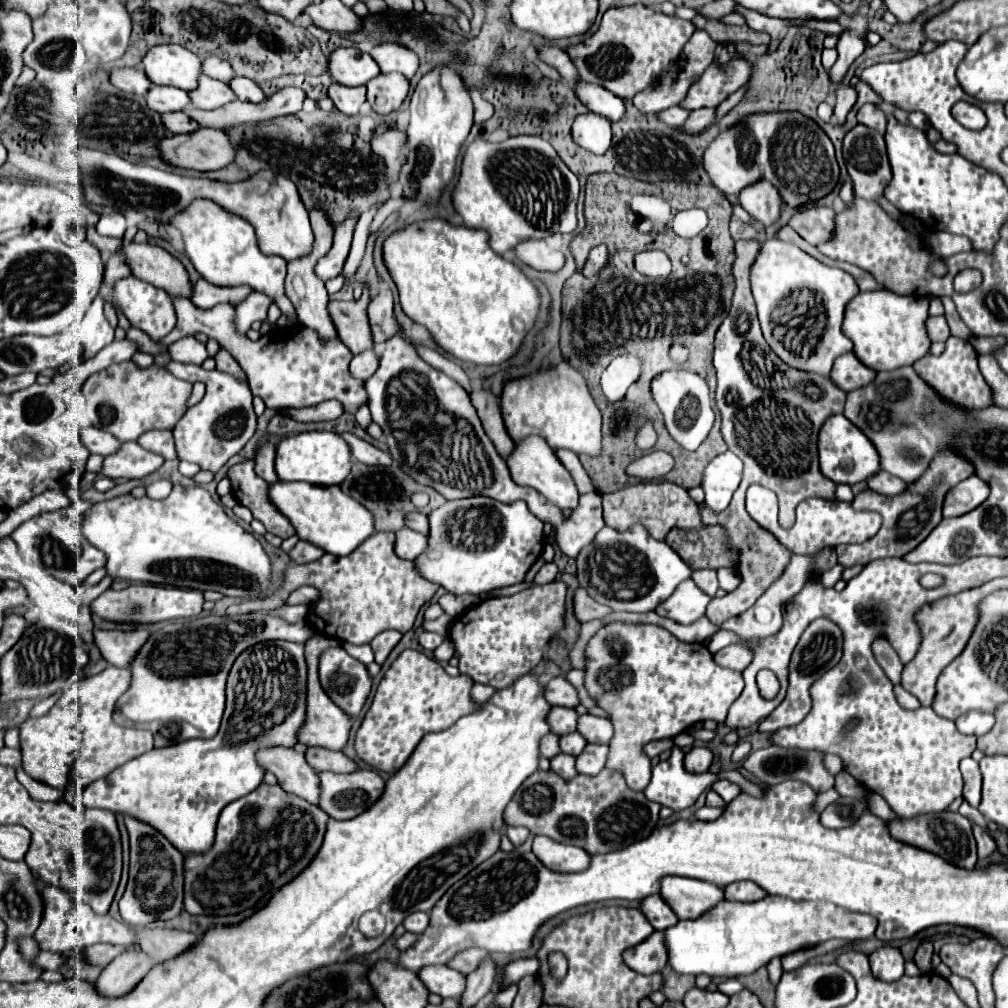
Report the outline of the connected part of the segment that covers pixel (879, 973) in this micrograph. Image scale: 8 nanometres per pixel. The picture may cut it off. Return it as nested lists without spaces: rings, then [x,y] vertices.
[[[882,946],[870,954],[870,968],[878,980],[896,982],[904,976],[904,956],[892,946]]]

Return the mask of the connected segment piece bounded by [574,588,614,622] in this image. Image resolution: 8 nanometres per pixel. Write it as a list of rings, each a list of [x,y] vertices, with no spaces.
[[[578,588],[576,594],[574,594],[574,612],[576,612],[576,618],[580,622],[588,622],[588,620],[604,618],[604,616],[612,614],[614,610],[612,608],[606,608],[600,602],[596,602],[594,598],[588,596],[588,592],[584,592],[582,588]]]

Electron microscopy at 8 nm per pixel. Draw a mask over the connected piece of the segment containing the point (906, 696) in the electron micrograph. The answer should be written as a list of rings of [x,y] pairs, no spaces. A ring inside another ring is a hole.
[[[894,686],[894,694],[896,694],[896,700],[898,700],[898,704],[902,706],[902,708],[906,708],[906,710],[918,710],[922,704],[910,694],[910,692],[906,692],[902,686]]]

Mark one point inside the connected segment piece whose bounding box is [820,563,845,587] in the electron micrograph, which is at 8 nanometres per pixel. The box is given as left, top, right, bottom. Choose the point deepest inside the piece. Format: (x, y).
(829, 578)

